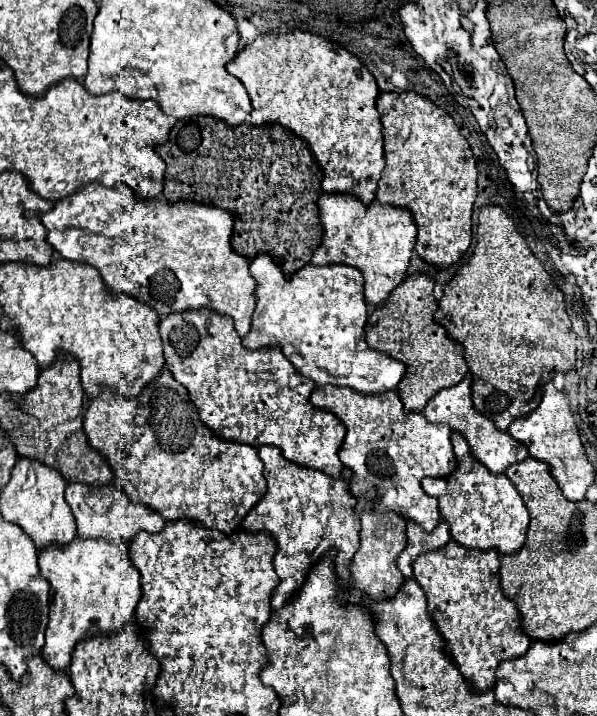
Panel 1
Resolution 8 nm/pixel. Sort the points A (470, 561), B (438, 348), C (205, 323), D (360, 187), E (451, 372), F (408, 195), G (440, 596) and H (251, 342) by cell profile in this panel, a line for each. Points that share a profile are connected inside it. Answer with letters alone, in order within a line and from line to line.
A G
B E
C
D
F
H

